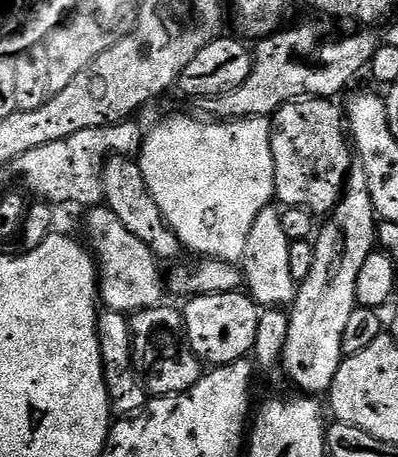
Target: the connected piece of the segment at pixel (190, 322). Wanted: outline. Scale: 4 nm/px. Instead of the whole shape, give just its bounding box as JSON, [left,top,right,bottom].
[182,290,262,367]

